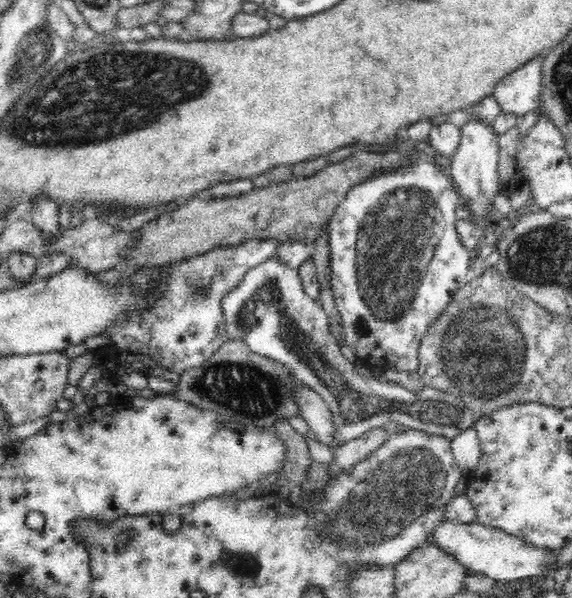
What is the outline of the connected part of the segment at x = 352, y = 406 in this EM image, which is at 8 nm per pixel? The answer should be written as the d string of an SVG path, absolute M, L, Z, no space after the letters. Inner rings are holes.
M276 256L250 270L240 285L235 286L232 292L228 292L222 298L221 305L228 339L239 339L254 354L282 363L298 381L315 390L329 404L333 416L332 422L336 427L336 436L334 436L336 440L329 447L330 450L337 449L344 443L362 436L368 430L380 428L386 422L397 422L400 429L422 430L452 439L462 430L474 427L477 421L472 411L468 410L459 398L444 391L425 386L419 393L414 393L399 384L360 375L354 369L354 364L342 355L340 346L330 333L328 315L325 310L317 306L315 301L305 293L299 270L283 264L282 260Z

